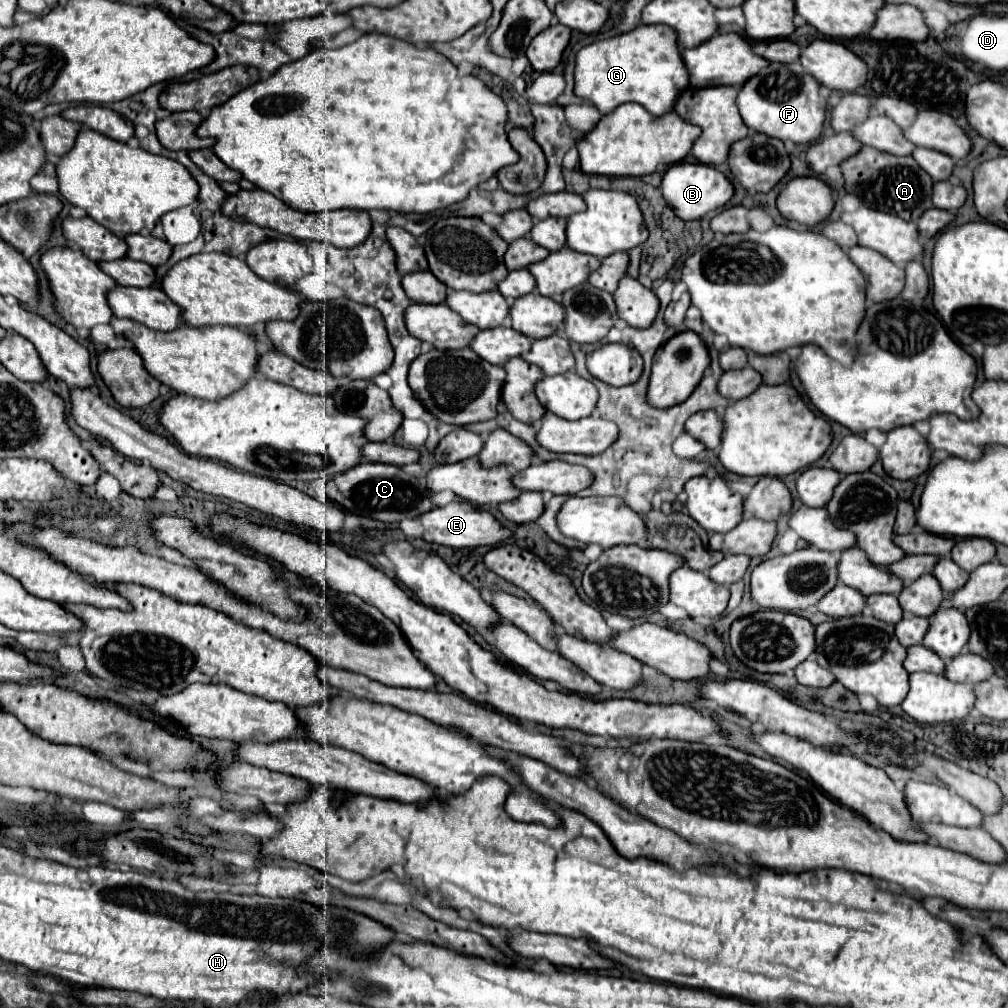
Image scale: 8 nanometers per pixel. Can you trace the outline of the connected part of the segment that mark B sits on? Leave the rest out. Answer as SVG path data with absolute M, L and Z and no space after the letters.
M676 163L672 165L662 179L662 195L666 199L666 203L674 209L674 213L680 219L700 219L706 213L726 205L730 201L730 197L734 195L734 187L732 183L724 177L724 173L716 171L710 165L702 165L702 163Z

